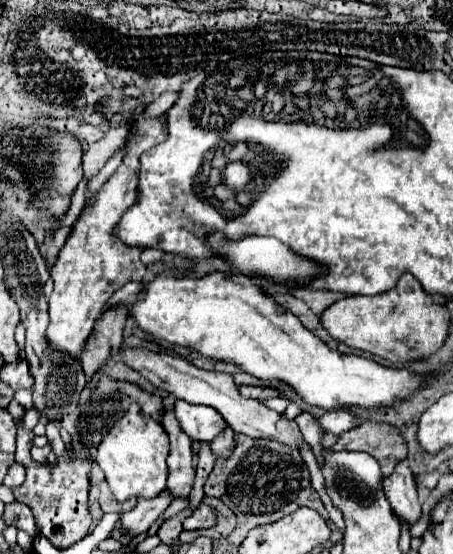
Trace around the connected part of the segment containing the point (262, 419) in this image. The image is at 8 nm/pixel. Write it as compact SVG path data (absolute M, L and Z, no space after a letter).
M121 349L113 353L113 361L123 361L131 365L135 371L139 371L145 379L149 379L157 389L163 389L167 393L173 393L177 399L185 399L189 403L201 403L217 409L223 419L233 427L233 431L243 433L253 439L269 439L269 441L281 441L283 445L293 445L295 449L301 449L305 443L299 427L295 421L285 419L277 411L271 411L259 401L249 401L239 395L239 389L233 383L233 377L227 373L217 373L217 371L203 371L189 361L181 357L173 357L167 353L151 353L145 349Z

